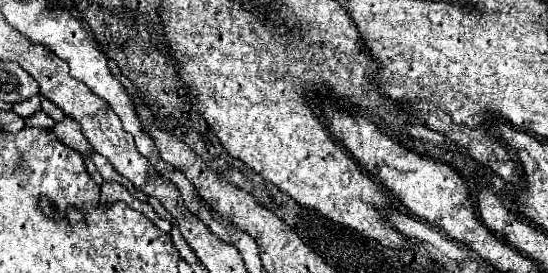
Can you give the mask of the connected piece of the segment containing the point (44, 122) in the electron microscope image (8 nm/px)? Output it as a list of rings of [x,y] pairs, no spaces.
[[[36,112],[32,114],[30,118],[24,118],[24,124],[26,126],[38,126],[38,128],[52,128],[54,126],[54,120],[46,114],[46,112]]]

